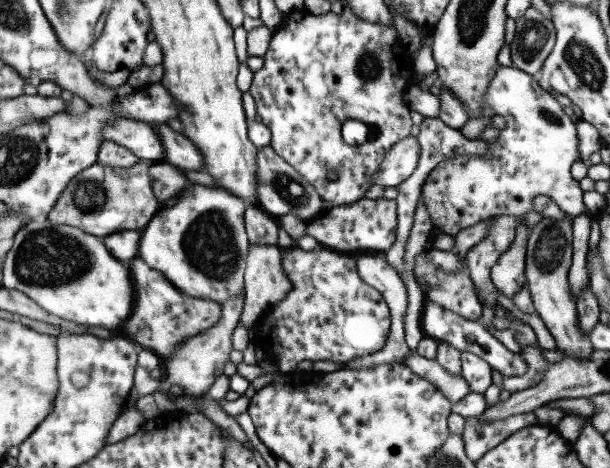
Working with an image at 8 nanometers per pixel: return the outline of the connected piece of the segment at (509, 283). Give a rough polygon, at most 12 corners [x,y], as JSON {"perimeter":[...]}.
{"perimeter":[[527,228],[489,269],[491,284],[505,297],[525,285]]}

